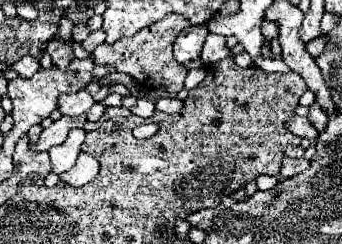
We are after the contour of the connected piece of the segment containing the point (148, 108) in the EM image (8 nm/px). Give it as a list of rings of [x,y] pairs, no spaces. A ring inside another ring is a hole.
[[[146,97],[138,99],[138,105],[132,109],[132,113],[138,115],[138,117],[148,119],[148,117],[154,113],[154,101],[150,101],[150,99],[146,99]]]

